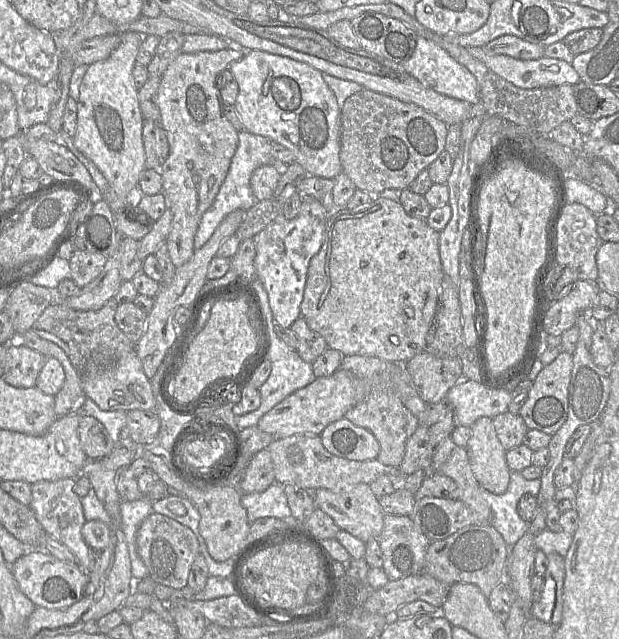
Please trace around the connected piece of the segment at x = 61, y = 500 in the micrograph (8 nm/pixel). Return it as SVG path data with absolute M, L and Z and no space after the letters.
M63 478L56 481L39 481L31 485L32 509L36 519L42 525L46 534L67 546L75 555L77 564L86 572L92 570L94 557L90 547L82 536L82 527L86 521L81 504L81 498L74 492L75 478Z

